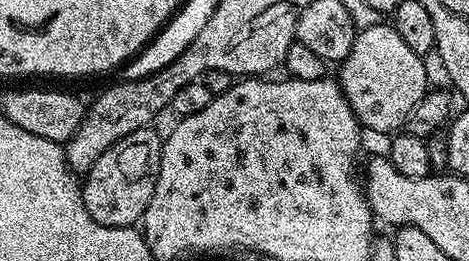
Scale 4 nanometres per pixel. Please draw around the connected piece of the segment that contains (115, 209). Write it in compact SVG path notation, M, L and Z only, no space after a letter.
M147 127L127 134L89 167L83 180L81 196L95 222L112 228L128 228L140 221L151 202L151 194L155 194L161 161L163 140L153 131L152 127Z

